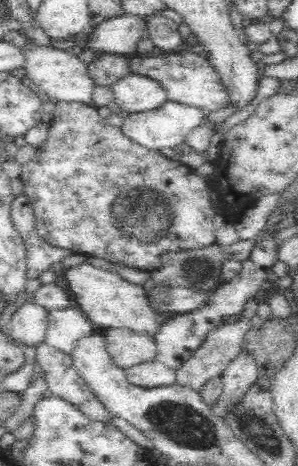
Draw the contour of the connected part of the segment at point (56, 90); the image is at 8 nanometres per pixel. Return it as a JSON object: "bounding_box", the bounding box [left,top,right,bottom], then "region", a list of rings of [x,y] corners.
{"bounding_box":[19,39,95,105],"region":[[[29,39],[19,48],[19,51],[23,57],[21,68],[25,71],[25,79],[32,81],[42,93],[47,93],[48,97],[55,97],[59,102],[91,105],[92,91],[95,86],[87,74],[87,66],[83,64],[76,52],[39,45]]]}

